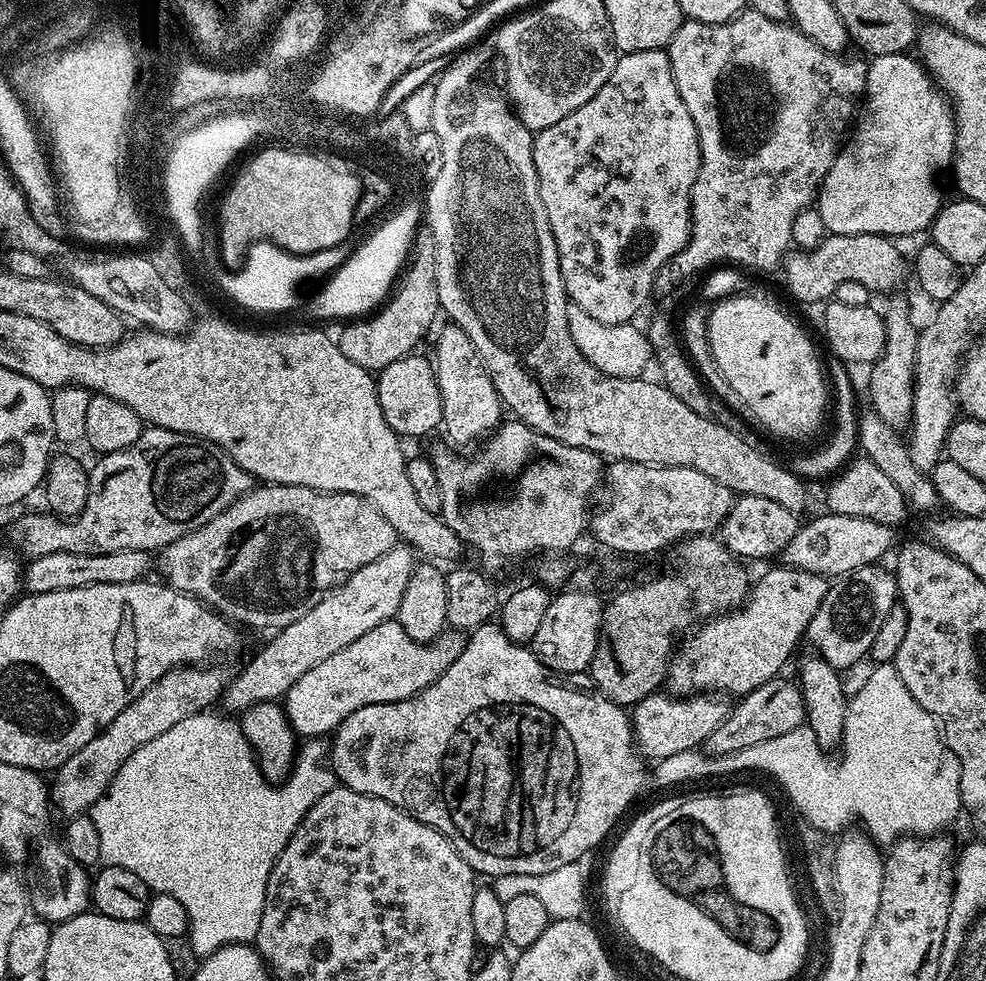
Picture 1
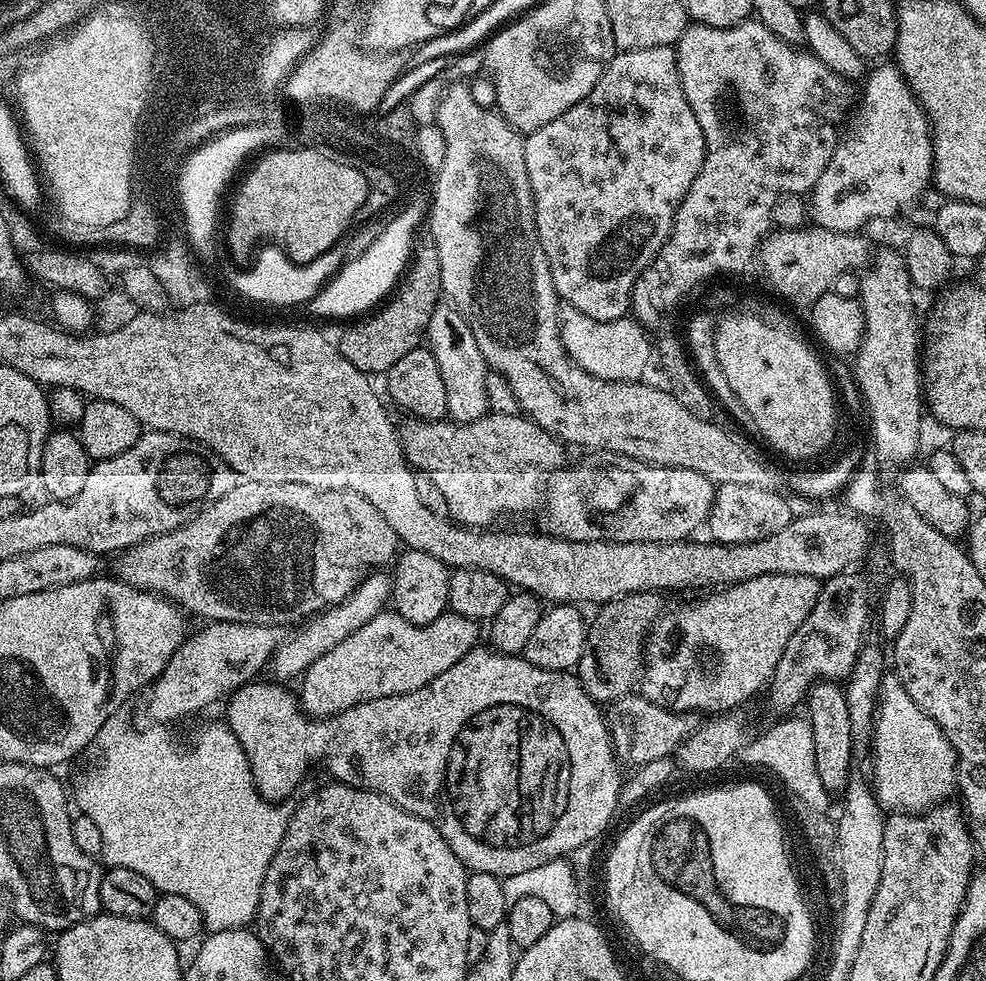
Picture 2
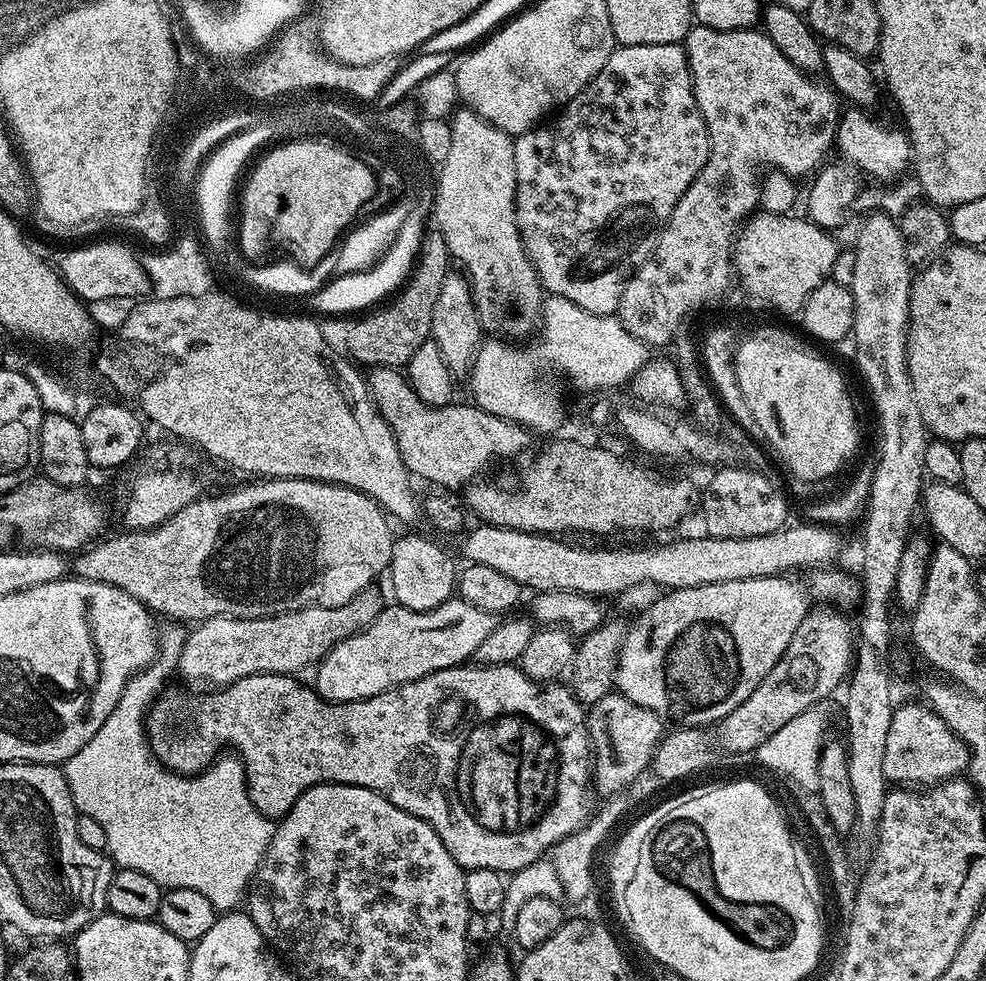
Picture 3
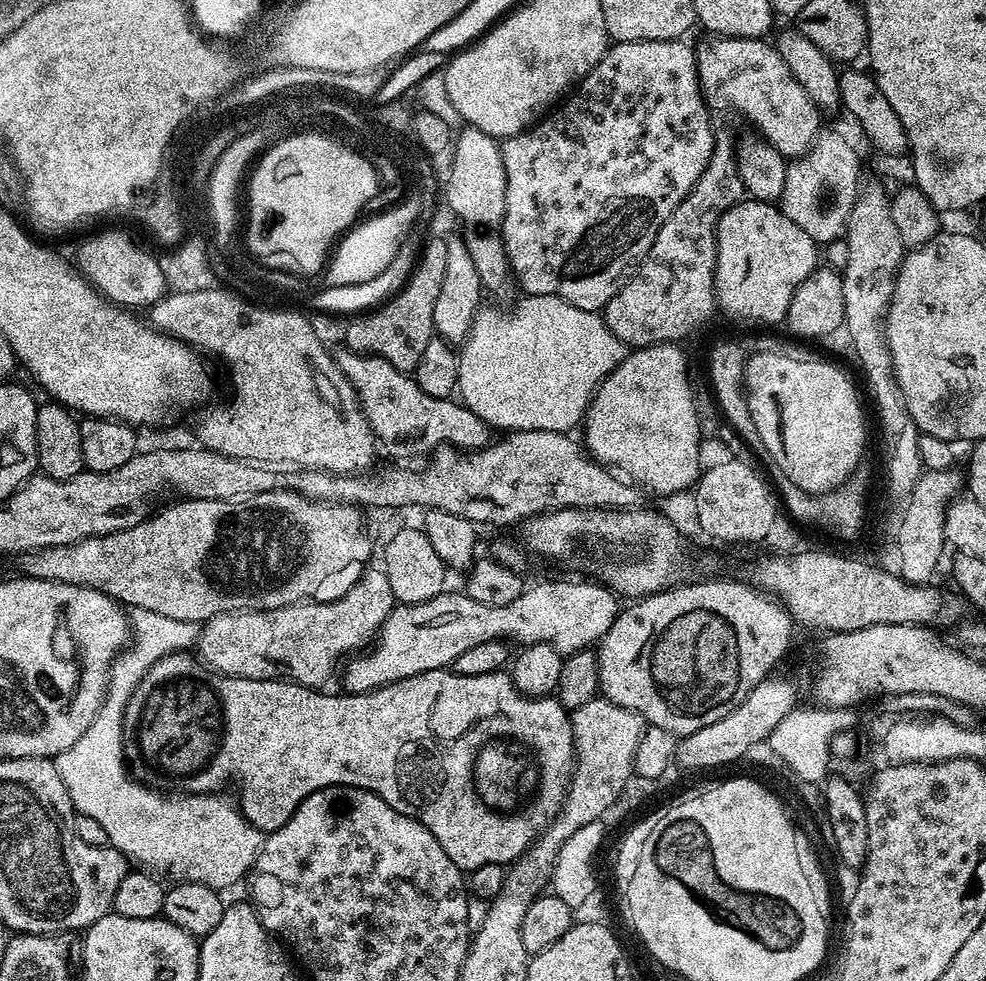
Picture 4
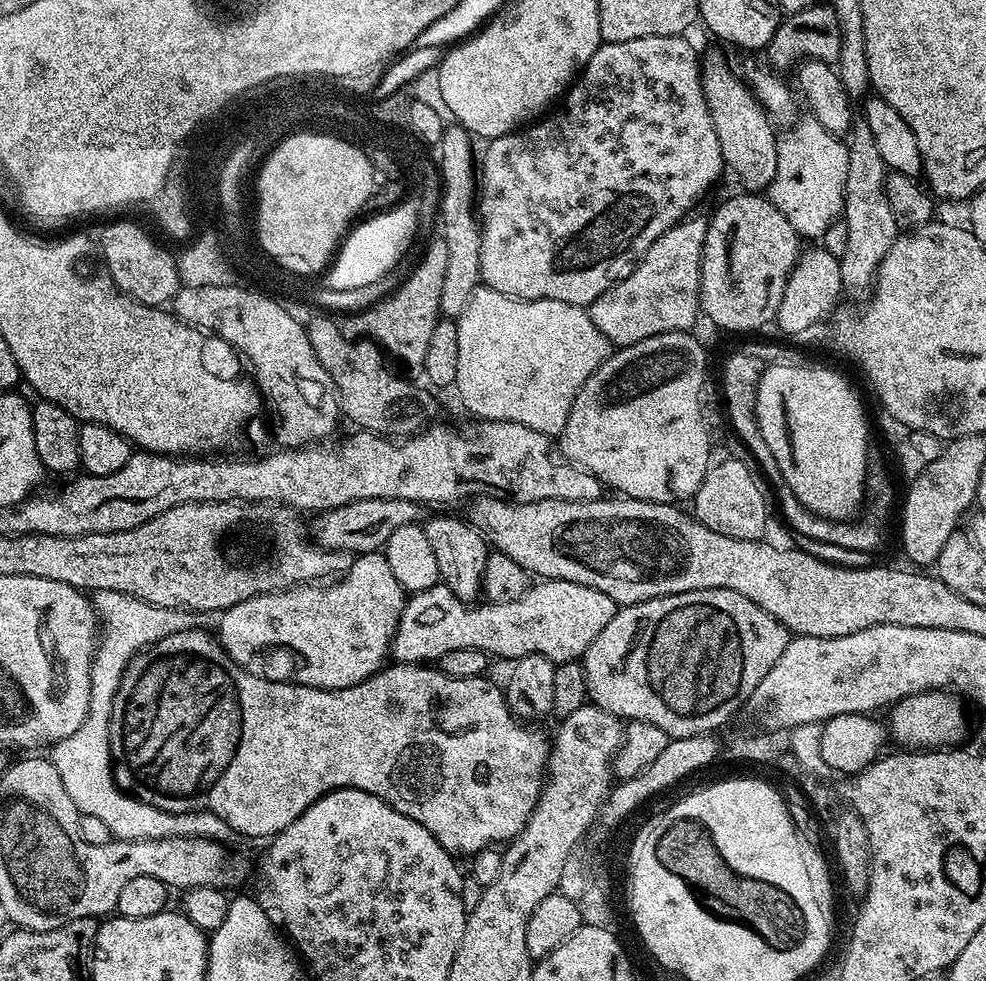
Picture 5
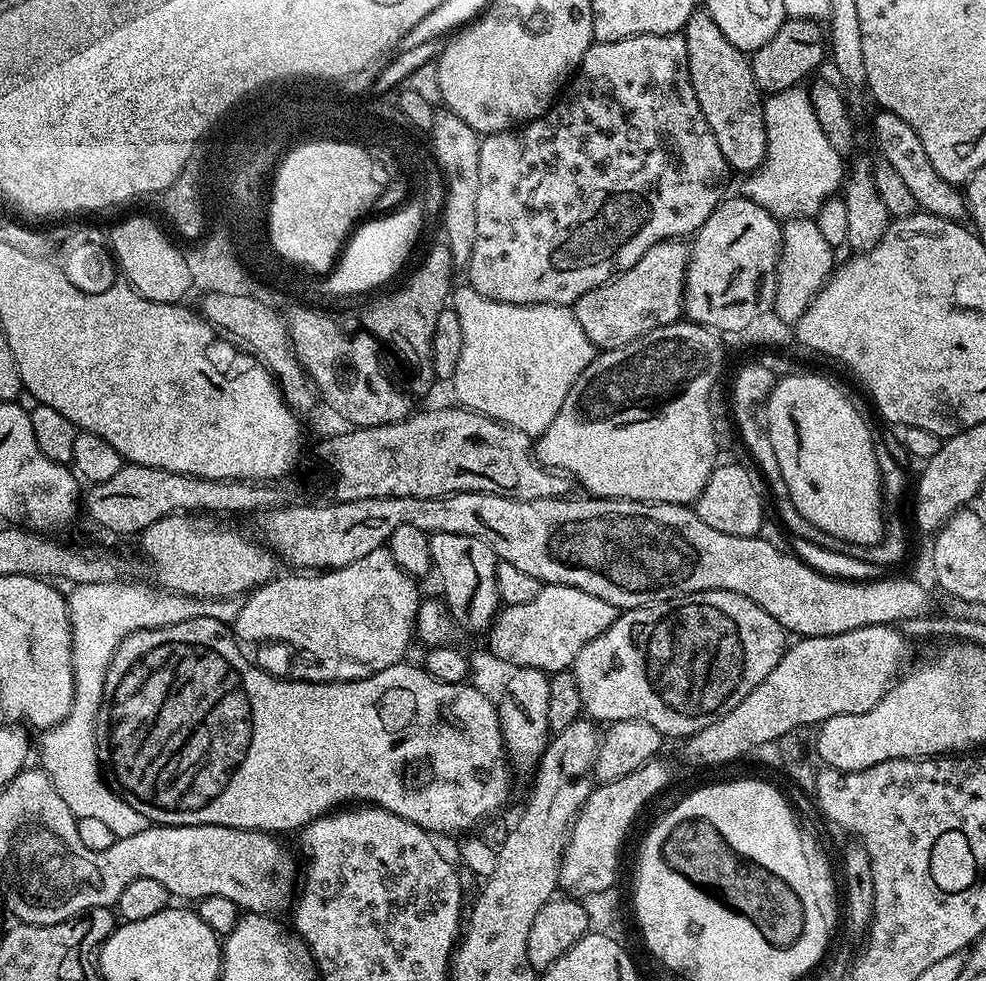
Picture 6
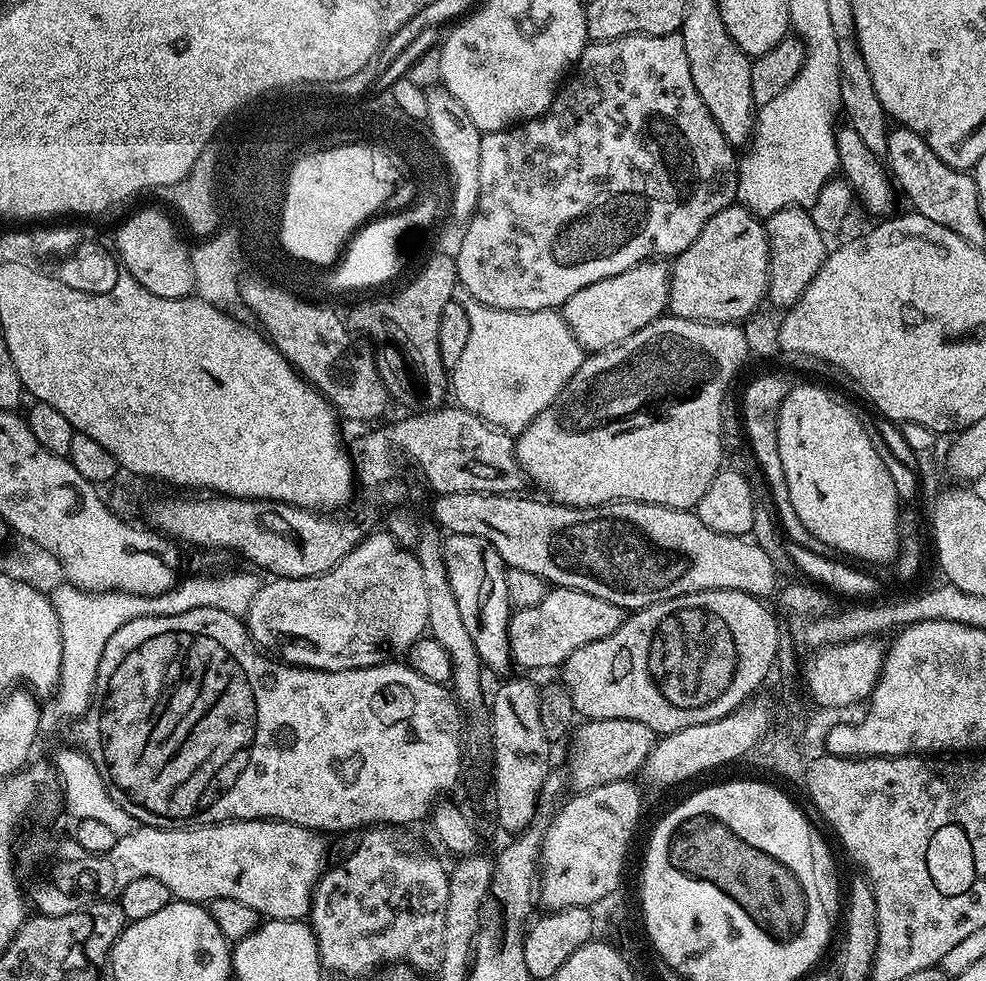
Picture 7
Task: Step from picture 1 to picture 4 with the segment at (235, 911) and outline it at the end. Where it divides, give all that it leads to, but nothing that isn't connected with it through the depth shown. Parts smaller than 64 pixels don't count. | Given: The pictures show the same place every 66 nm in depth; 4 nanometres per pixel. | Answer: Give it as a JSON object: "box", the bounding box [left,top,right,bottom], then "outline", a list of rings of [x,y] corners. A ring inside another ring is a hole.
{"box":[54,608,265,890],"outline":[[[141,608],[131,609],[130,612],[130,628],[134,633],[134,643],[131,646],[125,647],[117,656],[115,662],[112,663],[110,675],[108,678],[108,691],[104,697],[103,704],[100,705],[100,712],[94,718],[94,722],[90,726],[90,730],[86,730],[86,734],[82,734],[82,738],[78,738],[78,742],[74,742],[74,746],[70,746],[70,750],[66,750],[62,754],[58,754],[54,758],[54,763],[58,774],[62,778],[62,782],[66,786],[66,790],[70,794],[70,802],[77,813],[86,818],[95,818],[99,824],[106,829],[106,838],[109,845],[117,848],[124,856],[127,856],[129,861],[138,863],[148,870],[155,870],[157,873],[169,872],[170,875],[176,876],[177,881],[183,882],[185,880],[193,880],[199,884],[205,884],[217,890],[225,890],[231,884],[236,884],[240,879],[247,877],[252,870],[252,863],[258,858],[260,847],[264,844],[265,837],[255,828],[254,825],[249,824],[248,819],[244,817],[244,813],[240,811],[237,801],[235,799],[227,800],[224,794],[172,794],[172,797],[163,796],[160,792],[151,792],[144,784],[139,784],[134,777],[128,773],[128,768],[124,765],[124,732],[126,733],[126,713],[130,707],[130,701],[137,688],[140,686],[140,679],[150,670],[150,666],[154,666],[154,662],[158,662],[162,658],[169,656],[171,652],[185,652],[191,649],[193,645],[199,641],[200,628],[194,622],[182,622],[178,618],[166,618],[163,614],[154,614],[154,610],[142,610]]]}

